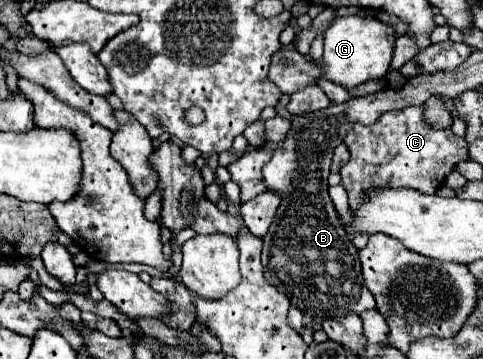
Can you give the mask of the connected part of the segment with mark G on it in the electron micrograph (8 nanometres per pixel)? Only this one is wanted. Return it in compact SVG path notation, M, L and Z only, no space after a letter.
M342 16L332 20L324 32L324 56L318 62L322 76L346 90L354 90L368 80L380 80L386 76L394 52L394 30L376 18Z

